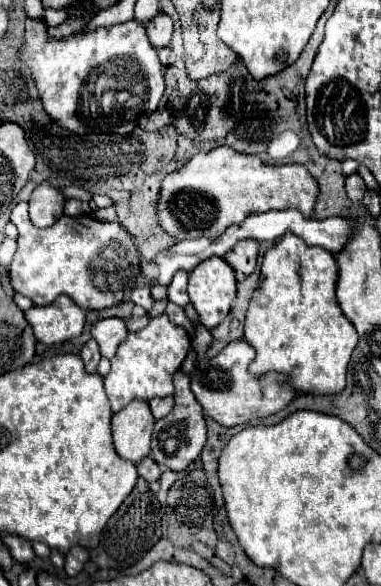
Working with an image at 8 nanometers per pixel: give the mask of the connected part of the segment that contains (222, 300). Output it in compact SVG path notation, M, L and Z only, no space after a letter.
M219 256L201 262L189 274L189 296L193 308L201 316L201 324L209 330L219 326L229 314L237 292L235 270Z

